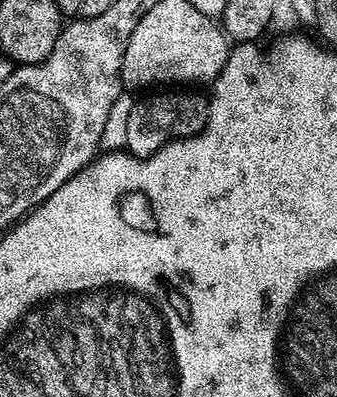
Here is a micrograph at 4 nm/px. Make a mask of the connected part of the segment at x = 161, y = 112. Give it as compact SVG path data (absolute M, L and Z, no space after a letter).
M159 91L157 95L148 94L147 98L136 100L130 109L126 120L125 147L133 157L148 157L168 142L181 138L194 137L202 133L208 121L208 107L210 100L197 91Z

